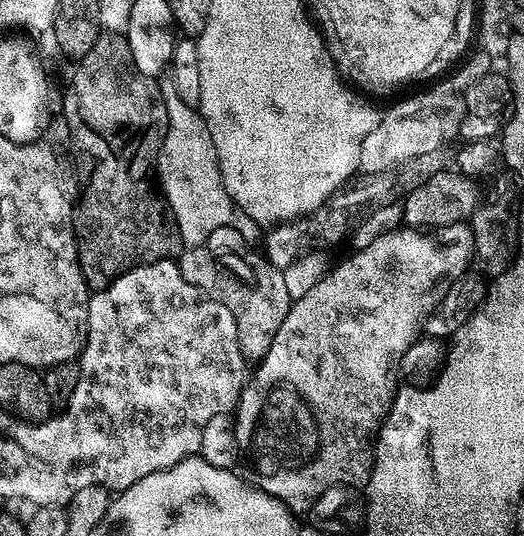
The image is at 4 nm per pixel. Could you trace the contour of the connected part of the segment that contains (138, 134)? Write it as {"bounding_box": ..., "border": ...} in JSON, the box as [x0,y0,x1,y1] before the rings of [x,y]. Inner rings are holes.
{"bounding_box":[62,32,184,291],"border":[[[116,32],[102,33],[96,40],[96,44],[92,44],[92,52],[88,52],[88,56],[77,59],[75,66],[78,67],[75,68],[74,75],[71,76],[70,83],[66,86],[66,95],[62,98],[62,114],[66,117],[66,126],[70,129],[70,138],[74,141],[74,150],[78,153],[79,164],[94,167],[91,168],[90,179],[83,184],[82,195],[79,196],[78,202],[76,198],[76,205],[72,210],[74,215],[74,236],[78,240],[78,263],[87,286],[90,287],[91,291],[107,290],[115,280],[127,274],[129,270],[135,270],[138,266],[147,266],[148,264],[169,262],[177,259],[184,249],[180,228],[176,224],[173,214],[170,213],[161,193],[159,193],[155,183],[152,181],[152,171],[158,161],[160,148],[164,144],[164,136],[168,132],[168,108],[164,104],[164,96],[162,95],[159,79],[155,76],[144,76],[144,72],[140,72],[140,68],[136,68],[136,64],[132,60],[132,48],[128,44],[125,34],[117,34]]]}

